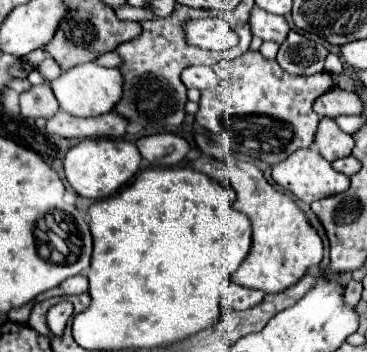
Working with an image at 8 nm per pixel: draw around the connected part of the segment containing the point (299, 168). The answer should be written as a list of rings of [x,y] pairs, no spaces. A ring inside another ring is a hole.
[[[302,148],[292,152],[284,162],[278,162],[272,166],[272,178],[278,186],[282,186],[284,190],[292,192],[294,196],[298,196],[302,202],[312,204],[314,200],[326,198],[326,196],[334,196],[334,194],[342,194],[344,190],[348,190],[350,180],[348,176],[336,172],[328,160],[324,160],[318,150],[314,148]]]

